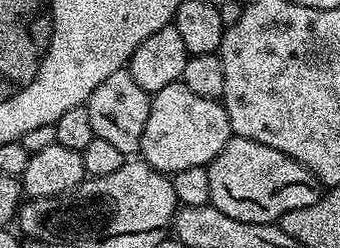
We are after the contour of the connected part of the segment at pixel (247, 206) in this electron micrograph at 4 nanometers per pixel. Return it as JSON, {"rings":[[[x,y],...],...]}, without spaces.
{"rings":[[[234,136],[207,167],[211,178],[209,204],[239,222],[271,224],[280,221],[287,210],[303,210],[303,206],[314,205],[323,195],[317,177],[295,162],[295,158],[251,138]]]}

